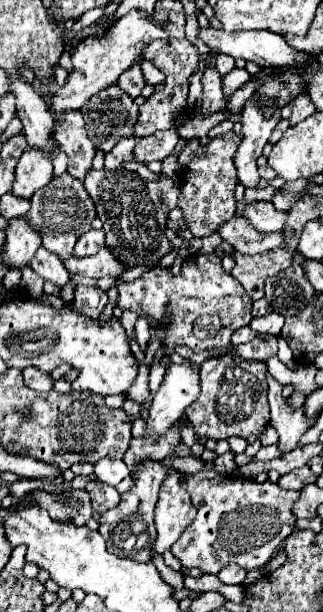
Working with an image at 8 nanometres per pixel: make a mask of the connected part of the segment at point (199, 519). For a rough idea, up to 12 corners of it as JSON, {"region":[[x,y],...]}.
{"region":[[213,461],[183,475],[195,521],[171,553],[217,575],[267,565],[297,491]]}

